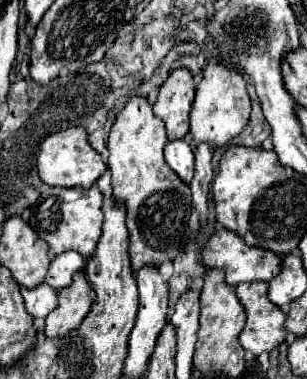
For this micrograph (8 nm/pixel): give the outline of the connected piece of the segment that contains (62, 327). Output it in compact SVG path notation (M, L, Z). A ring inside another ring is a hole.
M78 271L72 277L72 285L58 291L58 307L46 317L46 335L64 337L68 331L76 329L90 311L92 299L94 291L84 273Z

